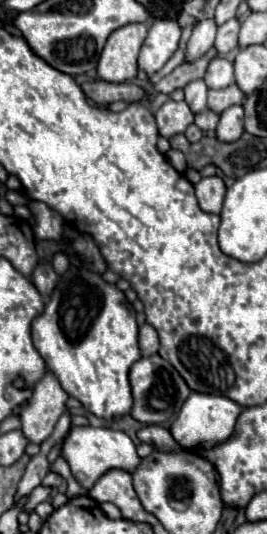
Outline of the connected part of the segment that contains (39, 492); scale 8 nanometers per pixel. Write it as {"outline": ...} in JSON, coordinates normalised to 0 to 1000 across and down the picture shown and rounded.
{"outline":[[[157,908],[139,910],[109,929],[109,938],[90,946],[82,957],[120,959],[146,942],[184,934],[195,916]]]}

